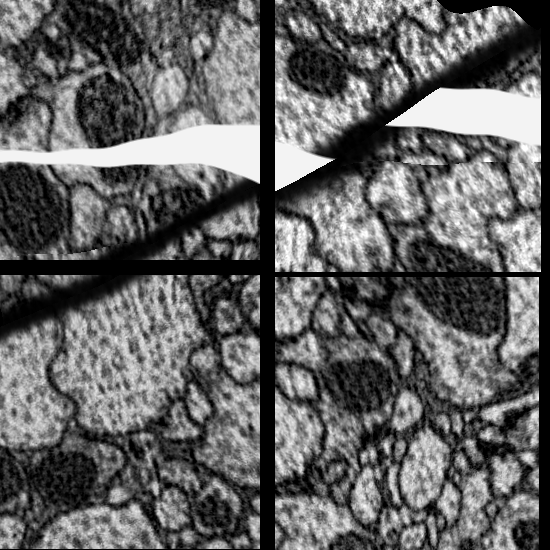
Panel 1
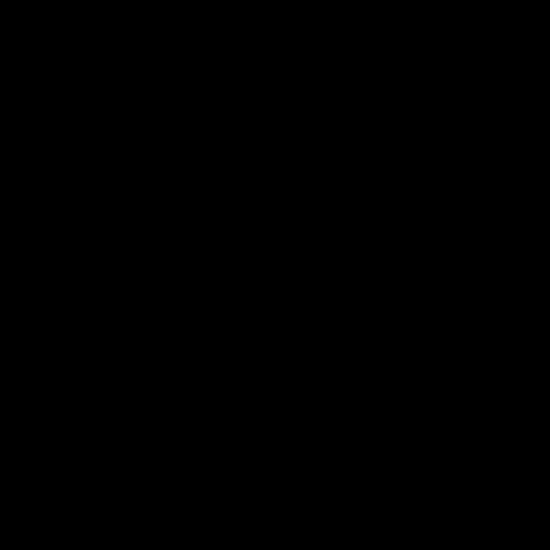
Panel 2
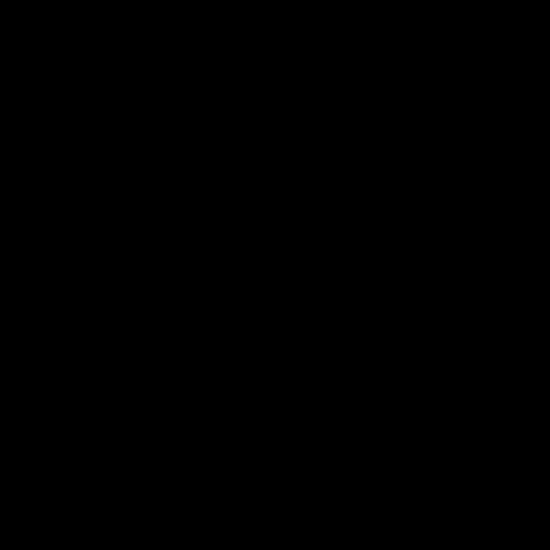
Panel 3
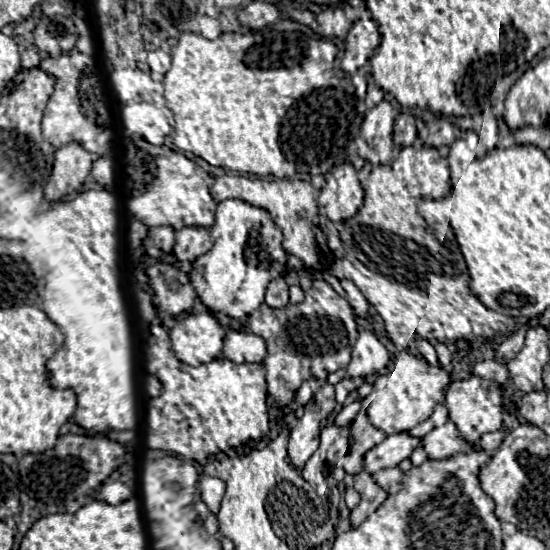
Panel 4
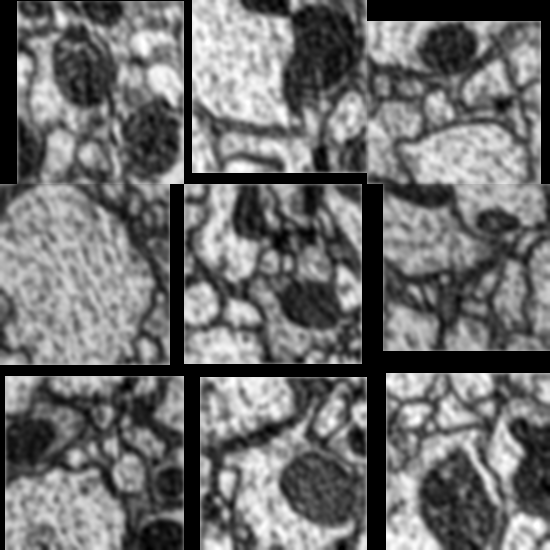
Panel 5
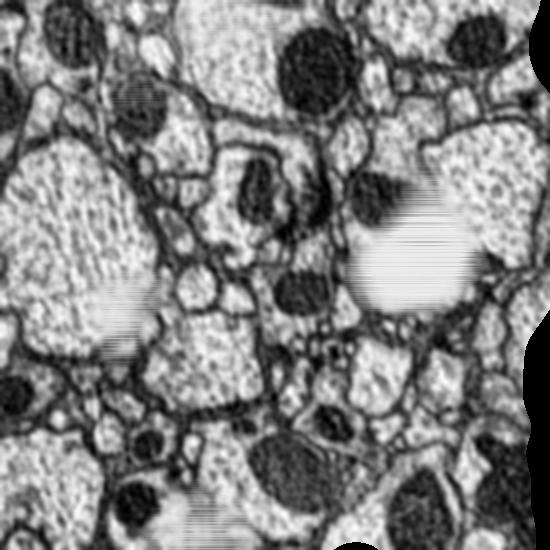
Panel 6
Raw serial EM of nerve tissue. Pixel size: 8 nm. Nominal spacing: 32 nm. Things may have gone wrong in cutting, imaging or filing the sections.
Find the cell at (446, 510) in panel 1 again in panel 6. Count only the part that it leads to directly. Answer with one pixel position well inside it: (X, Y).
(423, 429)

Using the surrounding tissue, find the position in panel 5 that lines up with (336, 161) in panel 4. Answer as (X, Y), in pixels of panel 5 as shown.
(343, 84)

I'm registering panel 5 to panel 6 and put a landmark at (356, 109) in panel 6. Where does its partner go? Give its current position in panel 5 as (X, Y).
(358, 86)

